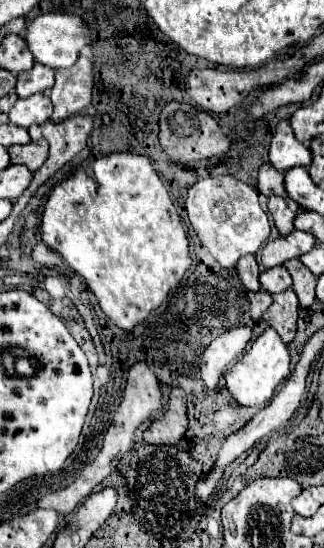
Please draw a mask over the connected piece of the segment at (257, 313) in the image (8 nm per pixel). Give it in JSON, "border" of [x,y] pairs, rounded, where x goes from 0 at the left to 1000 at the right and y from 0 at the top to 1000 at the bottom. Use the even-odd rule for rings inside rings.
{"border":[[[765,531],[765,546],[772,546],[772,578],[778,582],[802,582],[840,553],[840,538],[827,531],[790,531],[790,535]]]}

